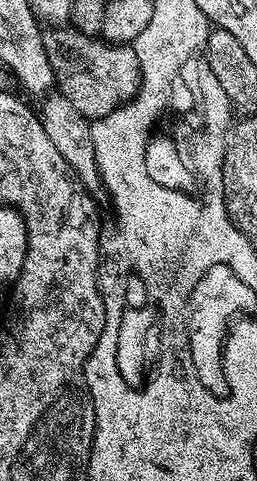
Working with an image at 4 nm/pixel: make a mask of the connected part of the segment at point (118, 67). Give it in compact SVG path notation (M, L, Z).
M48 27L42 32L42 47L46 47L46 59L52 68L59 96L70 99L84 117L95 119L110 115L110 111L132 100L140 90L140 64L132 45L111 45L100 37L82 35L82 31L71 27Z

